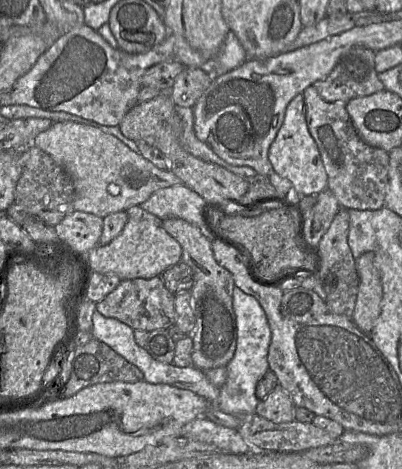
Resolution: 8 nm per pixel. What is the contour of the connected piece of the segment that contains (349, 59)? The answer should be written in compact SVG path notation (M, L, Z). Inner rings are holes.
M355 46L344 54L331 73L314 87L327 102L342 101L369 96L385 89L375 70L376 52Z

